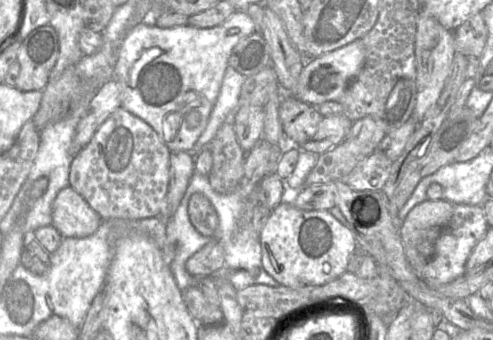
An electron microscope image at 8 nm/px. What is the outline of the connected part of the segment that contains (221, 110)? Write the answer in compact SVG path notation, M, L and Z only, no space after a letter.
M228 66L226 68L220 92L211 111L207 126L197 140L194 151L191 152L194 155L194 160L197 153L209 145L222 124L227 120L231 120L240 105L240 93L245 78L233 67Z

